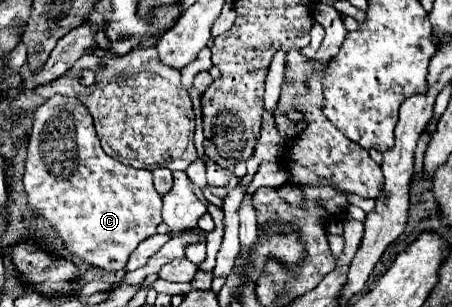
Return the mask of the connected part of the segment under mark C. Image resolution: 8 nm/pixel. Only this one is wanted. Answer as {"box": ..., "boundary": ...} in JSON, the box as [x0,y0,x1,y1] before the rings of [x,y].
{"box":[22,95,162,271],"boundary":[[[54,95],[32,111],[32,119],[34,123],[28,139],[26,171],[22,177],[30,209],[56,229],[58,239],[62,239],[64,257],[78,257],[104,271],[124,269],[138,243],[154,235],[156,227],[162,223],[162,197],[154,189],[152,173],[108,157],[100,147],[92,115],[76,97]]]}

